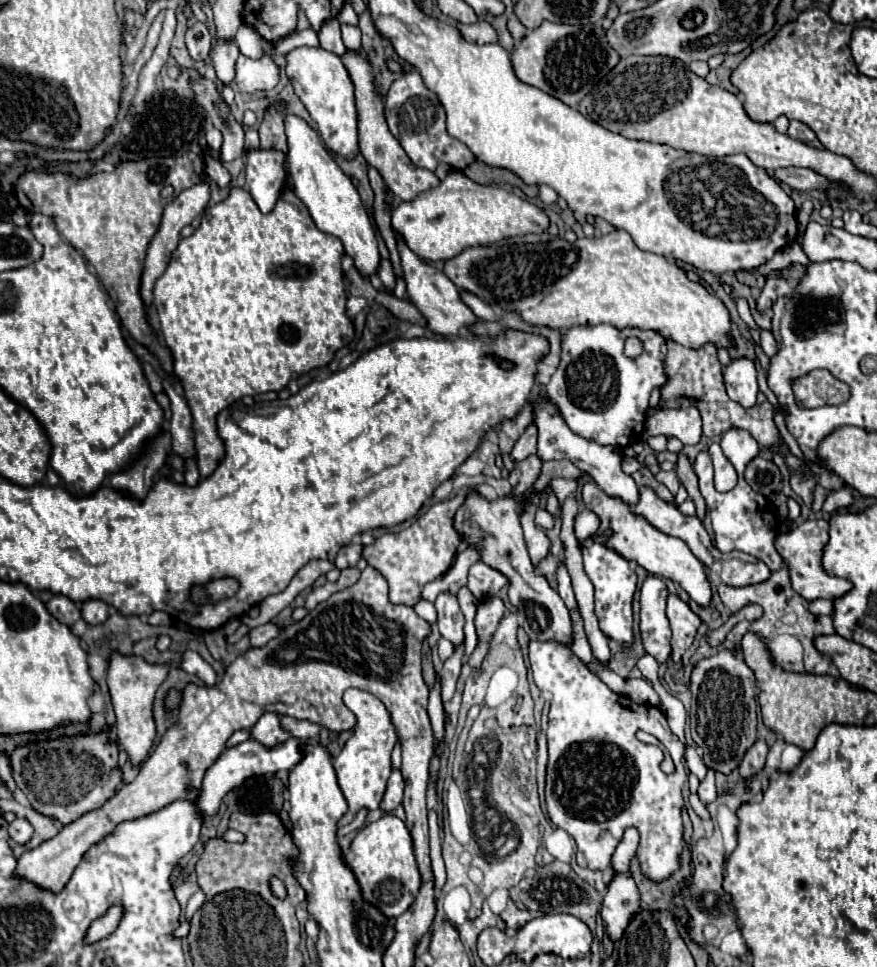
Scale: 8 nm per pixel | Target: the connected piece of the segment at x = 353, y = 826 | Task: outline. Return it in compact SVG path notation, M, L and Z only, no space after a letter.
M361 810L361 812L355 816L355 820L353 820L351 824L347 824L347 826L339 828L339 836L345 836L345 834L347 834L347 832L351 832L351 830L359 830L359 828L363 826L363 822L365 822L367 814L369 814L369 810Z

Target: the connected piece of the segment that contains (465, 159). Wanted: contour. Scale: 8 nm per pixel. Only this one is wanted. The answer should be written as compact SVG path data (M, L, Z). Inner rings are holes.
M417 70L405 72L397 78L387 96L385 96L385 118L389 124L391 134L399 140L411 162L425 170L435 170L437 164L445 162L451 170L465 170L469 164L475 162L473 152L459 140L451 138L445 130L445 110L437 96L423 84L423 78Z

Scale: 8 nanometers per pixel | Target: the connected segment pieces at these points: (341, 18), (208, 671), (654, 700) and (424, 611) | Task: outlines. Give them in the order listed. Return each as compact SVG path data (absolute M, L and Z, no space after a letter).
M345 4L341 12L336 17L340 24L350 24L358 26L359 17L350 4Z
M187 650L187 652L185 652L185 658L181 660L179 666L181 666L185 672L189 672L189 674L201 678L207 686L213 686L213 684L217 682L215 670L213 670L197 652L193 652L193 650Z
M597 660L591 662L589 670L595 670L599 674L599 678L615 692L615 694L623 694L625 698L631 698L637 704L647 704L647 706L655 706L659 704L659 696L653 690L653 686L647 680L635 680L635 678L619 678L611 668L601 666Z
M421 600L417 606L415 606L415 612L421 616L421 618L425 618L427 622L437 622L437 610L435 610L435 606L431 604L431 602L425 602L425 600Z

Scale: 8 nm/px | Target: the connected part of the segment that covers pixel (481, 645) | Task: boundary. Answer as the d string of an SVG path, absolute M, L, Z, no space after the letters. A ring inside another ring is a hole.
M489 598L479 602L475 614L475 630L477 630L477 648L468 658L468 664L475 670L481 666L485 654L489 652L489 644L493 632L497 630L501 618L505 614L505 604L501 598Z

